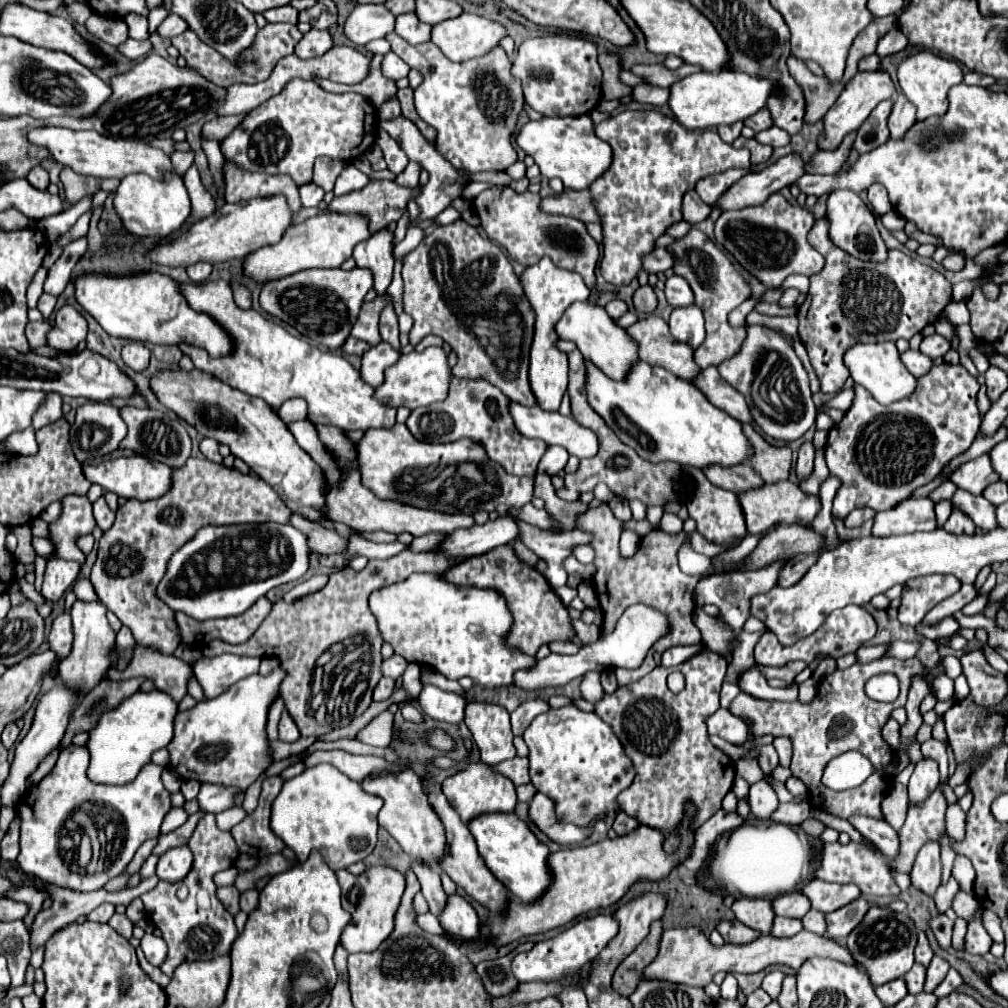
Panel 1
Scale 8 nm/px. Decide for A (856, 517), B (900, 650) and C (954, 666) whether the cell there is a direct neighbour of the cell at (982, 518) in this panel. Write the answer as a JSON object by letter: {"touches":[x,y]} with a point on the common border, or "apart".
{"A":"apart","B":"apart","C":"apart"}

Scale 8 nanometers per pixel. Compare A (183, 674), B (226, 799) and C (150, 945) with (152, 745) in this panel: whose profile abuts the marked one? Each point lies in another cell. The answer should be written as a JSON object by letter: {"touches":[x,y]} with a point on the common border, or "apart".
{"A":{"touches":[168,695]},"B":"apart","C":"apart"}

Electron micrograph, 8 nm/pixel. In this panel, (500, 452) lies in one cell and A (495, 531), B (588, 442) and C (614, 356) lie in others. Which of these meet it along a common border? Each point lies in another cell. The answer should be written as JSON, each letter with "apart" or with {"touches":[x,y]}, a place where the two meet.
{"A":"apart","B":{"touches":[521,433]},"C":"apart"}

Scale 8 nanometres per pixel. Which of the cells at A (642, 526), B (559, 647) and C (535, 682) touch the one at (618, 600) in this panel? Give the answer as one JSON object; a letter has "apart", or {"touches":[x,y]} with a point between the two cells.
{"A":{"touches":[648,532]},"B":"apart","C":{"touches":[655,608]}}

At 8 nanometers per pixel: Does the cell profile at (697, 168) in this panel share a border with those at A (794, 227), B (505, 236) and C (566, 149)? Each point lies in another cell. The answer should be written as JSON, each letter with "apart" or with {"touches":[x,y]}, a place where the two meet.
{"A":"apart","B":{"touches":[599,255]},"C":{"touches":[611,154]}}

